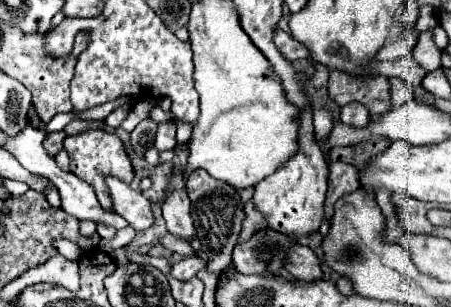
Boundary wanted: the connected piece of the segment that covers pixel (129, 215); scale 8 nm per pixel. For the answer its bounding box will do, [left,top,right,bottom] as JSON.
[106,176,154,230]

